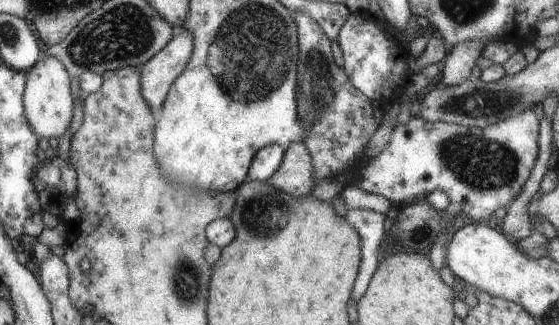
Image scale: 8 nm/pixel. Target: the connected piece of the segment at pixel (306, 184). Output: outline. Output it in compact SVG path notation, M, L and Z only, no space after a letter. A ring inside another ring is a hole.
M290 143L278 169L265 182L290 197L308 196L315 184L310 155L304 143Z

